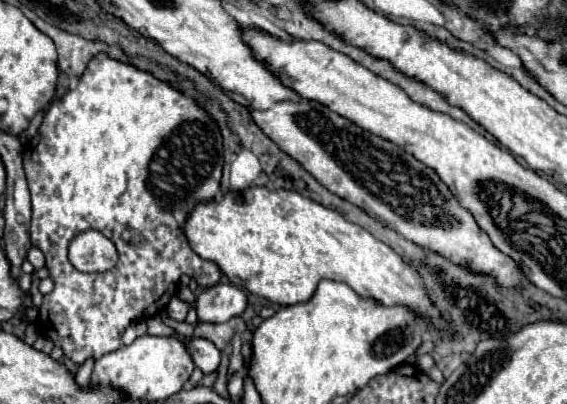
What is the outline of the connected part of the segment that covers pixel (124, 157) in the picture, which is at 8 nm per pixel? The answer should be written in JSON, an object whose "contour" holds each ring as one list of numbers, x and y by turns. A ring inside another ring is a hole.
{"contour":[[98,53,96,57,92,57,92,61,88,63,86,71,80,77,80,83,76,85,76,89,68,91,62,99,54,99,52,105,48,107,44,121,38,129,38,133,28,141,26,149,24,149,24,171,26,171,26,179,28,179,28,189,30,189,30,197,32,197,32,225,30,225,30,239,32,245,40,247,46,255,46,267,50,269,50,277,54,281,54,291,44,295,42,307,40,307,40,315,38,315,38,329,42,335,50,337,54,341,54,345,58,347,66,347,66,357,70,357,74,363,82,365,88,357,100,359,106,353,116,351,122,345,122,333,126,331,126,327,134,321,140,319,148,319,152,315,158,315,168,301,174,297,176,293,176,285,178,279,182,275,190,275,198,281,200,287,212,287,220,281,220,269,214,263,208,263,204,259,200,259,190,247,188,241,184,239,184,231,180,231,180,223,184,223,184,211,188,211,188,207,192,207,192,203,196,203,196,199,214,199,216,193,220,191,220,177,222,177,222,135,220,129,216,125,216,121,190,97,186,97,182,91,174,89,170,83,164,83,160,79,156,79,154,75,140,71,138,67,130,65,130,63,122,63,118,59,108,57,106,53],[86,229,100,229,102,235,106,235,118,249,120,259,116,263,114,269,104,271,104,273,82,273,78,269,72,267,72,263,68,261,68,243,82,231]]}

